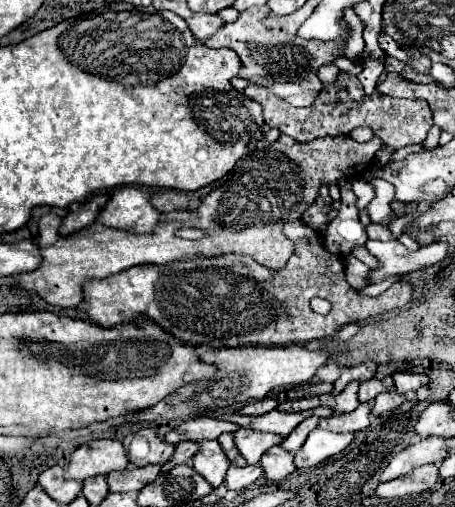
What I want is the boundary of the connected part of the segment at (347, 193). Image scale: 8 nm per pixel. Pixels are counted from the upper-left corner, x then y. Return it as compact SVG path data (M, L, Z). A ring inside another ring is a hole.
M349 178L339 180L339 190L341 190L341 206L323 236L323 248L329 250L331 254L347 256L351 248L363 246L367 242L367 234L365 226L359 222L357 196L351 190Z

